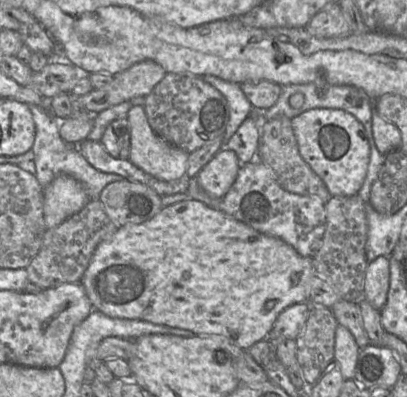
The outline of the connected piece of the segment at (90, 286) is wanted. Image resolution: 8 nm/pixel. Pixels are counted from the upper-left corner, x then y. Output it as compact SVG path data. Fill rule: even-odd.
M187 198L176 204L163 207L153 218L140 224L124 225L101 242L89 263L82 279L86 294L93 306L103 314L113 318L144 320L154 324L189 330L194 335L217 334L226 337L233 344L247 351L253 344L268 338L278 315L292 304L309 302L310 278L314 275L313 259L301 256L291 245L280 238L260 233L249 225L234 219L218 207Z

